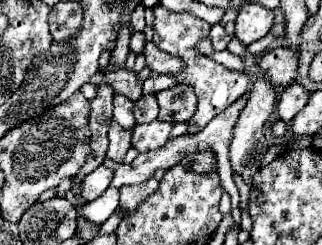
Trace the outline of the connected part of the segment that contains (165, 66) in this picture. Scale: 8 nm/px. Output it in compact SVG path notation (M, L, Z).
M148 41L146 47L144 47L144 53L146 53L146 65L150 69L154 69L156 73L172 73L172 75L178 75L184 71L184 61L180 57L174 57L162 49L158 49L156 43Z

